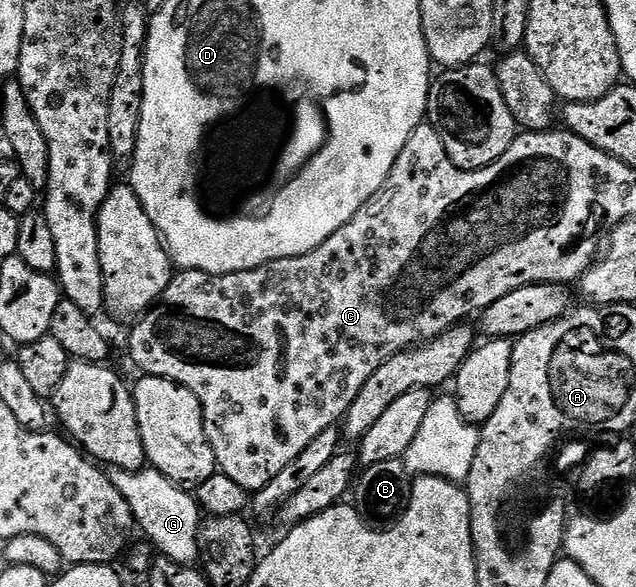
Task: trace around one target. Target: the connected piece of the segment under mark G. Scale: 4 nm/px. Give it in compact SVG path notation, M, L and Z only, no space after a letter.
M154 469L141 471L110 472L113 485L117 485L117 493L129 501L129 509L135 518L136 528L144 531L146 542L162 558L177 561L190 567L199 563L199 529L201 512L199 502L188 488L179 486L169 477Z

